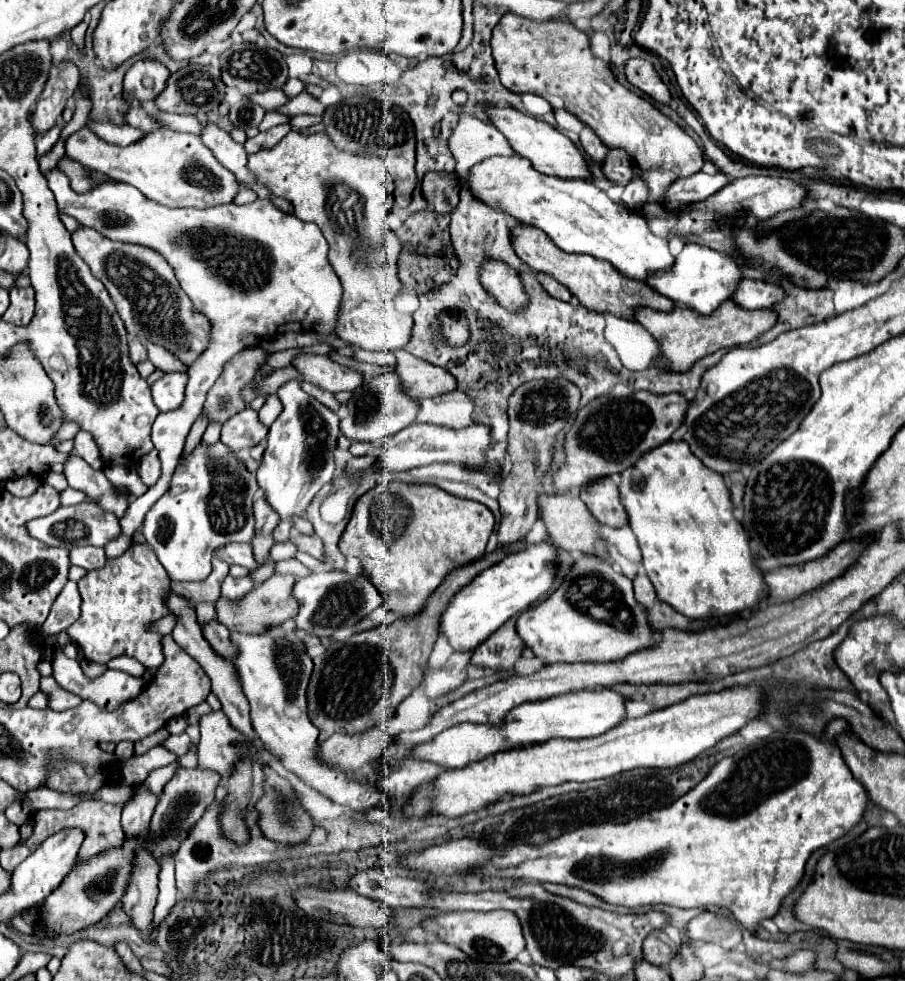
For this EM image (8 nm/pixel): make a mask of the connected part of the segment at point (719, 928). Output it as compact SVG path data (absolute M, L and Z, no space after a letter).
M704 912L690 920L686 936L690 940L704 940L704 942L718 942L726 950L734 950L742 942L740 930L732 924L732 920L718 916L714 912Z

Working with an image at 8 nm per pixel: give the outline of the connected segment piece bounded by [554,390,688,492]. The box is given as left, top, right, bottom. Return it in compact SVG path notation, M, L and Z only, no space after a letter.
M634 392L628 398L598 396L576 412L574 426L564 438L564 464L554 472L556 490L564 492L570 488L580 488L584 482L604 478L610 474L620 474L648 450L664 444L680 428L684 414L688 410L688 400L682 394L662 394Z

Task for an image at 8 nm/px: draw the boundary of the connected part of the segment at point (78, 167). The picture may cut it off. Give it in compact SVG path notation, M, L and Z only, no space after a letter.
M60 158L58 160L58 168L64 174L68 174L70 186L72 186L74 192L88 192L88 190L94 190L96 186L100 186L104 182L116 182L116 180L108 178L106 174L100 174L96 170L90 170L90 168L84 168L80 162L70 160L70 158Z

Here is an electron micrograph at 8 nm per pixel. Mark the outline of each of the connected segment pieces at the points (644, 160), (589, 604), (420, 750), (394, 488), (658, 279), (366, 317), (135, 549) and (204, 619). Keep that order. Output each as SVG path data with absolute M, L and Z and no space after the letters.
M504 14L500 24L492 32L492 54L496 60L496 68L500 74L502 84L516 92L516 94L536 94L550 102L552 110L568 110L572 112L584 126L590 126L596 136L602 140L604 146L622 148L628 152L632 160L634 174L642 178L650 190L650 200L664 204L664 192L670 182L676 182L678 178L692 176L702 170L704 156L702 148L668 116L664 116L660 110L656 110L650 102L636 96L628 88L624 88L618 80L614 80L614 74L610 66L602 60L596 60L590 50L588 36L574 28L568 20L548 20L548 22L532 22L528 18L522 18L518 14Z
M584 556L552 596L522 612L518 634L542 664L618 662L654 644L654 632L648 626L646 610L634 598L632 582L594 556Z
M578 690L562 696L552 696L544 702L526 702L510 710L508 718L500 726L480 726L480 724L458 724L424 746L416 746L416 760L428 760L442 764L446 768L464 768L470 762L494 756L504 750L524 748L534 744L544 744L552 738L592 738L608 732L622 722L626 712L626 700L616 690Z
M378 484L374 490L366 492L354 506L352 518L340 538L340 552L344 556L356 556L362 564L364 574L372 580L384 598L384 608L396 618L416 618L432 592L442 584L442 580L456 568L462 568L474 560L480 560L486 552L488 536L494 530L492 512L472 500L456 498L436 486L428 484Z
M686 244L684 250L676 256L674 264L666 272L648 274L646 284L658 294L670 298L674 304L686 306L706 316L706 314L712 314L712 310L716 310L724 300L732 296L740 280L742 280L740 264L734 256L710 250L700 244Z
M300 132L286 134L274 148L262 150L248 156L248 168L258 176L260 182L270 186L274 196L286 198L294 206L294 214L302 220L310 220L320 226L324 238L330 244L328 260L342 282L340 300L340 322L336 324L338 338L346 340L350 346L376 352L396 352L406 346L412 334L412 316L398 312L394 298L400 292L398 278L398 256L400 240L388 226L388 212L394 204L394 178L388 174L384 160L376 156L354 156L338 150L332 140L320 132L304 136Z
M132 544L122 556L108 558L104 568L90 570L82 580L78 580L82 612L66 632L78 644L86 660L106 664L116 656L130 656L146 668L158 668L164 660L160 648L162 636L150 632L148 626L150 622L170 614L164 604L168 588L170 578L156 554L148 546Z
M198 603L195 606L197 621L200 625L206 624L216 616L215 604Z

